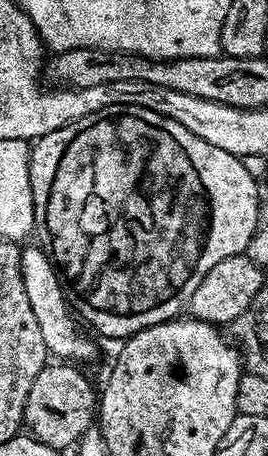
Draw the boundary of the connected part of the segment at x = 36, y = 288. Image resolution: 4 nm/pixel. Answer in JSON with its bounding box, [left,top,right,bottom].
[22,246,94,361]

